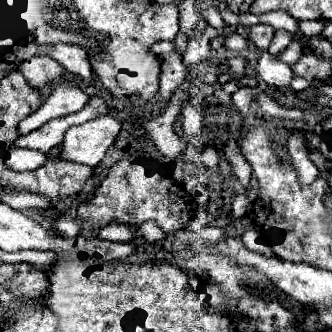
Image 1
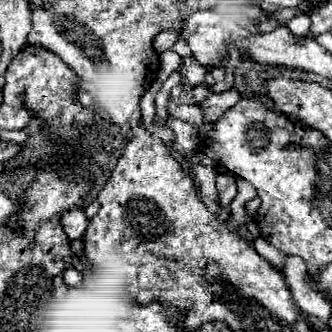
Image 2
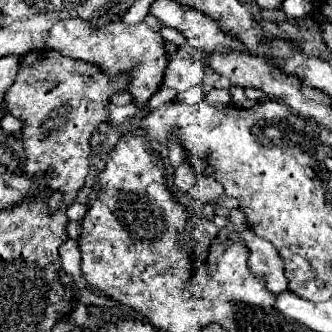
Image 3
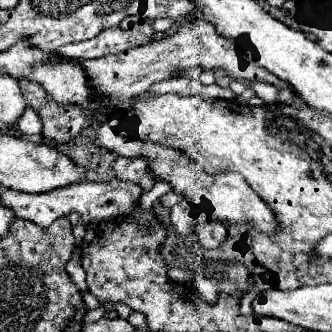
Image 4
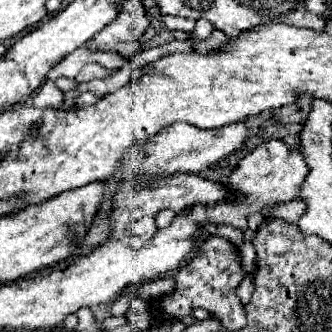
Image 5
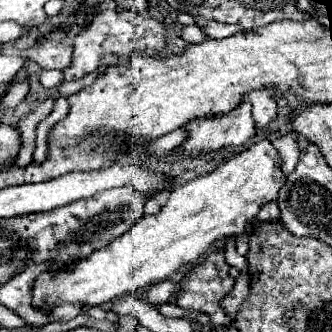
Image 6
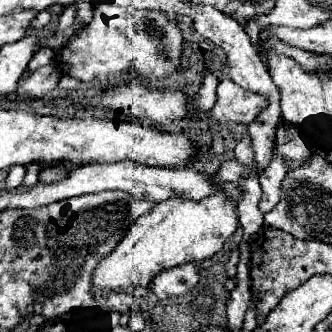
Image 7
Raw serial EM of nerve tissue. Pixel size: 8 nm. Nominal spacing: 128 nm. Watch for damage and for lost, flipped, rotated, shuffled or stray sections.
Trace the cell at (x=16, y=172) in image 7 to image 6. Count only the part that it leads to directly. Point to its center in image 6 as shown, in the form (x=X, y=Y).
(x=26, y=126)

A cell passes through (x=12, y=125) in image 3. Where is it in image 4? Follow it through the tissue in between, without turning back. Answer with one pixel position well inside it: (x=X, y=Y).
(x=29, y=123)

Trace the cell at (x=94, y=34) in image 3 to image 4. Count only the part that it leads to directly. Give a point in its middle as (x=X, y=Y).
(x=112, y=41)

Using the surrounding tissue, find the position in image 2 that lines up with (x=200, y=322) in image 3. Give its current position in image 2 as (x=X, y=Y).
(x=210, y=326)

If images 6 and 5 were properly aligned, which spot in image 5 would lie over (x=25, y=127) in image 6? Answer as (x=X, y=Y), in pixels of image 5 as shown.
(x=25, y=127)

